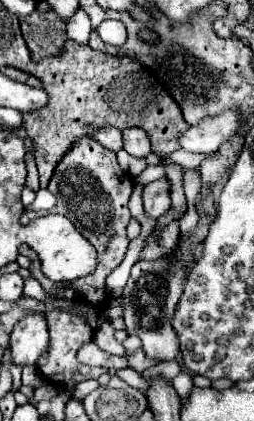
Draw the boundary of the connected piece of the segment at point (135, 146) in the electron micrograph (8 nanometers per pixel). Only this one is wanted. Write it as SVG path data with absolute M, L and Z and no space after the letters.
M138 127L124 129L122 139L124 139L124 151L128 151L132 157L146 157L152 153L150 139L148 139L146 131L142 131Z

